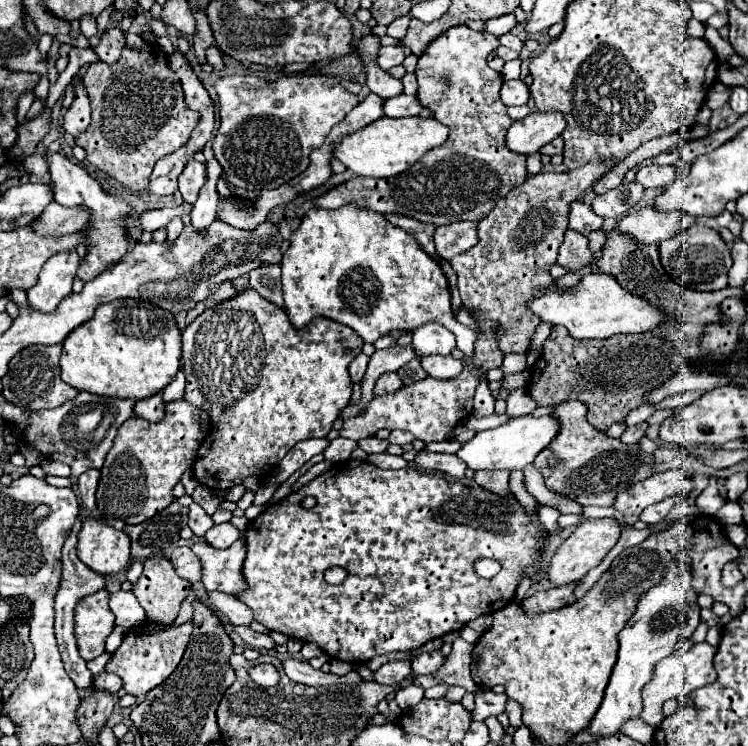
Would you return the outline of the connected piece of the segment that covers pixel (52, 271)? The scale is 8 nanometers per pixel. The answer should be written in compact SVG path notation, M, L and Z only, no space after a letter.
M75 251L53 255L43 265L37 285L27 291L31 307L35 307L35 311L43 311L43 313L55 311L57 305L67 295L71 295L71 285L73 285L75 273L79 269L79 263L81 263L81 259Z

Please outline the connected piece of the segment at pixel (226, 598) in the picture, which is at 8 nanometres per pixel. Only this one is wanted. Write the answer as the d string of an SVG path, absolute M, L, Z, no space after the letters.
M215 591L215 593L209 593L209 601L233 625L249 625L253 621L251 609L245 603L241 603L237 597L233 597L233 595L223 595L221 591Z

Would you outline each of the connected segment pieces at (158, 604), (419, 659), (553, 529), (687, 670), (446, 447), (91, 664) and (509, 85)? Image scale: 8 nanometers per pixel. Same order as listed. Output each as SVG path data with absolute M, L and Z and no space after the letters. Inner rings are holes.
M149 557L143 561L143 565L143 575L133 585L133 593L147 611L149 621L171 625L192 585L175 575L171 561L165 557Z
M439 651L433 653L421 653L417 657L411 659L411 667L415 671L415 675L425 675L425 673L435 673L439 671L439 667L445 663L445 655Z
M541 505L537 513L539 513L539 519L543 521L543 525L547 527L547 531L549 531L551 535L561 531L561 527L557 525L557 517L559 517L559 511L557 511L557 509L551 509L551 507L545 507L545 505Z
M707 641L703 643L695 643L691 649L687 651L673 651L669 657L661 659L657 665L655 665L655 675L653 679L647 683L647 687L643 689L643 713L641 713L641 719L651 725L653 729L659 727L659 723L665 719L661 707L667 699L673 699L673 697L685 697L689 693L693 693L695 689L699 687L705 687L709 683L713 683L717 679L717 673L715 673L715 667L713 667L713 655L715 655L715 647L709 645Z
M450 439L449 441L430 443L426 446L426 449L438 453L455 454L461 448L461 445L456 439Z
M103 653L103 655L99 655L99 657L95 657L95 659L91 659L91 661L87 661L87 667L89 667L89 671L93 673L93 675L97 675L97 673L101 673L103 669L105 669L105 665L107 665L107 661L111 659L111 653Z
M515 79L515 81L503 81L501 87L501 101L509 107L509 105L525 105L529 101L529 87Z

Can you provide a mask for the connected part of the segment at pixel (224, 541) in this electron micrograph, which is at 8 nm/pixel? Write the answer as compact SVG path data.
M219 523L213 525L207 533L205 533L205 541L217 549L225 549L231 543L235 543L239 539L239 529L233 527L231 523Z

